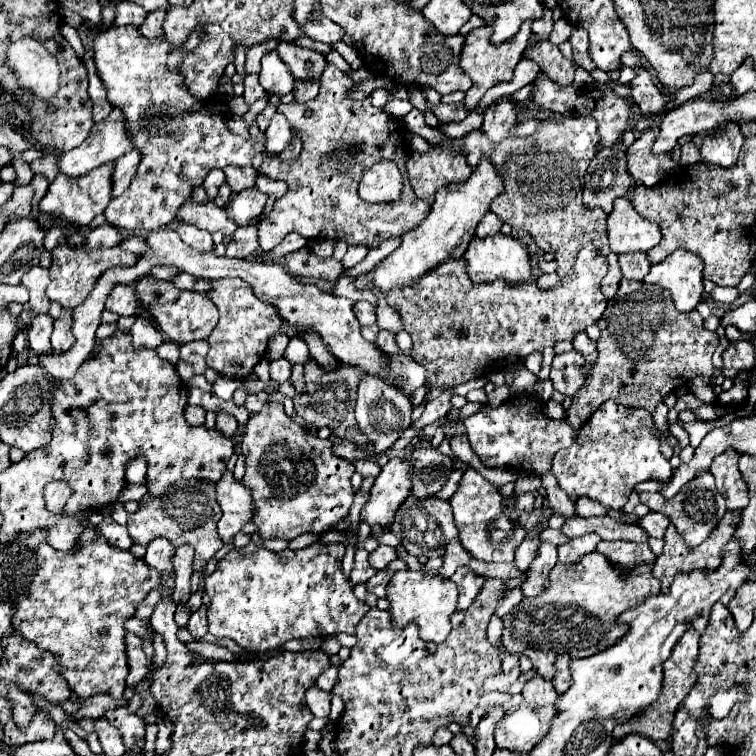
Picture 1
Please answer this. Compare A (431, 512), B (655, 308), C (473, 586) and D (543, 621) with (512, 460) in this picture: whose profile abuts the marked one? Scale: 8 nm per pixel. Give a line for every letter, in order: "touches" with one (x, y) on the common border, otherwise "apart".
A: apart
B: touches (571, 425)
C: apart
D: apart

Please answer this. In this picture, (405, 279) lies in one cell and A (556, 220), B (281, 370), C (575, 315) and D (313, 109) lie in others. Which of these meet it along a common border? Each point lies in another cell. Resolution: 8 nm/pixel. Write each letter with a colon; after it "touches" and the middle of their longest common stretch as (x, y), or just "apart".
A: touches (499, 172)
B: apart
C: touches (424, 274)
D: touches (417, 223)

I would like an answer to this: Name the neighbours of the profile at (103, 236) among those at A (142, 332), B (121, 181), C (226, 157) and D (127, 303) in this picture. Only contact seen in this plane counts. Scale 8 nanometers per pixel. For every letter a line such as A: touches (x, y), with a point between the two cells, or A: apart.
A: apart
B: apart
C: touches (116, 226)
D: apart

